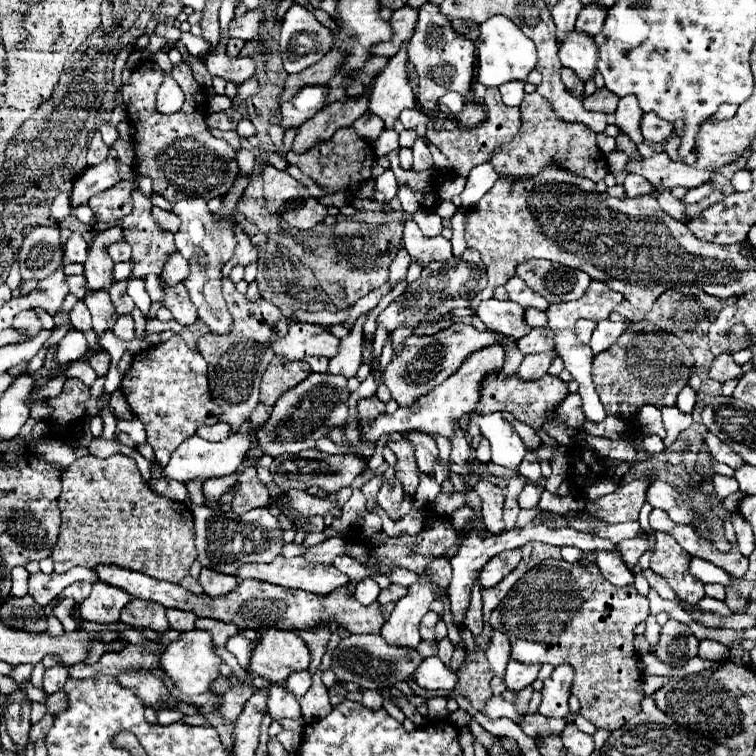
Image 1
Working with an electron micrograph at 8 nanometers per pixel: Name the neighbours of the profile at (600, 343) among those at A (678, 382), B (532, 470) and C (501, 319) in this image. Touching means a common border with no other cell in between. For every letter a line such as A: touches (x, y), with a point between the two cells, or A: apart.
A: touches (616, 341)
B: apart
C: apart

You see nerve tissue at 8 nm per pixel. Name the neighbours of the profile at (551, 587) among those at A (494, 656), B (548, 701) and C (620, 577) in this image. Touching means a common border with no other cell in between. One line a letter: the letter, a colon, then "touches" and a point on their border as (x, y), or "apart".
A: touches (508, 638)
B: touches (572, 670)
C: touches (607, 579)

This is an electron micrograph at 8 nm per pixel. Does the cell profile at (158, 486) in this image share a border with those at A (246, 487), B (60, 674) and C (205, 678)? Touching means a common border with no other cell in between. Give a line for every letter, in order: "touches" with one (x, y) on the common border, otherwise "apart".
A: apart
B: apart
C: apart

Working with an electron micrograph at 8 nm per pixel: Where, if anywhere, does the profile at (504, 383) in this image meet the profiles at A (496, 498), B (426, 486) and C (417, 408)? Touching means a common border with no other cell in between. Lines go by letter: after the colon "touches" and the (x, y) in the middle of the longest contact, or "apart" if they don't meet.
A: apart
B: apart
C: touches (482, 388)

